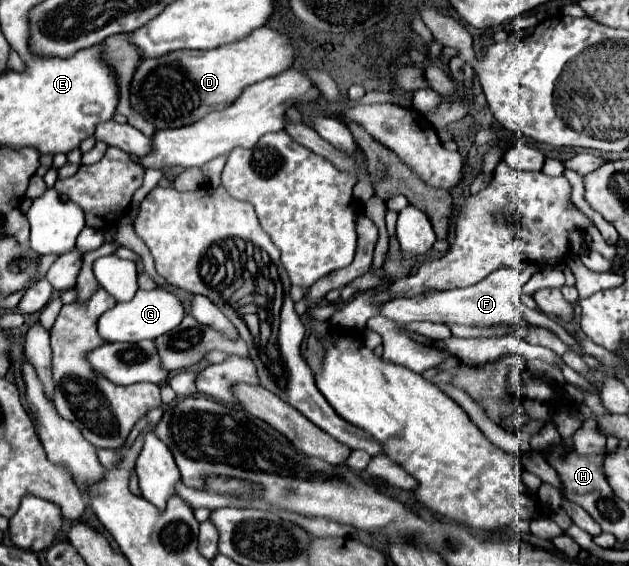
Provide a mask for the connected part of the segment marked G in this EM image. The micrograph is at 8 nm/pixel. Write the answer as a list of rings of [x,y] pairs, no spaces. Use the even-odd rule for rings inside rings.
[[[160,287],[152,291],[138,289],[134,299],[116,303],[112,309],[100,315],[98,333],[106,343],[136,343],[142,339],[156,339],[158,335],[168,333],[170,329],[180,325],[182,317],[184,317],[184,307],[174,293]]]

